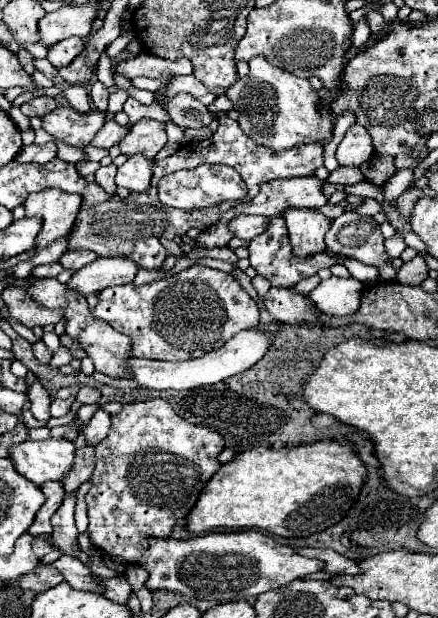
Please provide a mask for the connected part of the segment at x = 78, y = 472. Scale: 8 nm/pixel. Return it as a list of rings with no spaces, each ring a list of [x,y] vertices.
[[[92,447],[76,449],[76,457],[74,457],[74,463],[72,463],[72,469],[62,479],[66,495],[78,491],[78,487],[90,479],[92,471],[94,471],[94,449]]]

